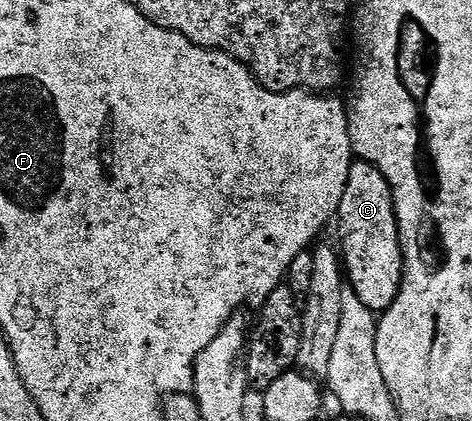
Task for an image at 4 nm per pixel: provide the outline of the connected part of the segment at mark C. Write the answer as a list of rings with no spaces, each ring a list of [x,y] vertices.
[[[354,160],[347,191],[335,225],[341,228],[339,253],[351,289],[370,308],[380,315],[395,303],[405,274],[405,257],[401,254],[401,236],[393,206],[393,192],[387,179],[370,161]]]

